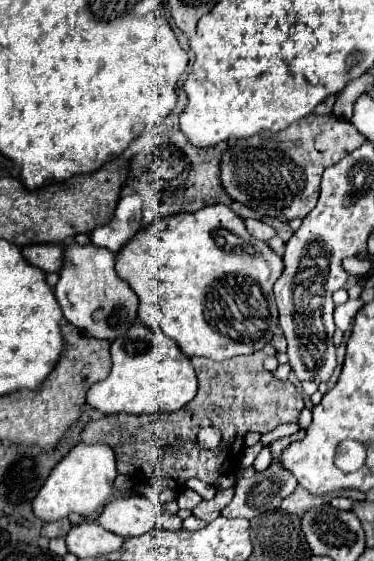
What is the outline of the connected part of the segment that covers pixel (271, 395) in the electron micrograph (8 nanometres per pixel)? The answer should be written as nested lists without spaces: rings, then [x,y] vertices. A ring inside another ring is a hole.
[[[254,351],[254,353],[250,353],[250,355],[238,355],[238,357],[234,357],[234,359],[226,359],[226,361],[222,361],[222,363],[212,361],[212,359],[192,357],[190,361],[192,361],[192,365],[196,367],[196,373],[198,373],[198,395],[196,395],[196,399],[194,399],[194,401],[186,403],[186,407],[182,407],[182,409],[178,409],[178,411],[174,411],[174,413],[170,413],[170,415],[104,415],[104,417],[100,417],[100,419],[90,421],[90,423],[82,429],[82,435],[80,435],[80,437],[82,437],[82,441],[84,441],[84,443],[106,443],[106,445],[110,445],[110,447],[114,449],[114,453],[116,453],[118,473],[124,473],[124,475],[144,473],[144,475],[154,475],[154,477],[158,477],[158,479],[176,479],[176,481],[162,481],[162,483],[164,483],[164,485],[168,485],[170,489],[182,489],[182,487],[184,487],[184,483],[186,483],[186,479],[190,479],[190,477],[198,477],[200,481],[204,481],[204,483],[212,485],[212,483],[218,479],[218,475],[220,475],[220,473],[226,473],[226,471],[224,471],[226,461],[234,463],[234,459],[236,459],[234,455],[236,455],[238,451],[242,451],[242,441],[244,441],[244,435],[246,435],[246,433],[254,431],[263,435],[268,433],[268,431],[272,431],[272,429],[276,429],[276,427],[278,427],[278,425],[282,425],[282,423],[298,423],[298,417],[300,417],[302,409],[304,409],[304,397],[302,397],[302,391],[300,391],[300,389],[296,389],[290,381],[284,381],[284,383],[282,383],[282,381],[276,381],[276,379],[272,377],[272,373],[270,373],[270,371],[266,371],[266,369],[264,369],[264,365],[262,365],[264,357],[266,357],[266,353],[264,353],[264,351]],[[208,425],[212,425],[212,427],[220,429],[220,433],[222,433],[222,441],[220,441],[220,445],[218,445],[216,449],[202,449],[202,447],[198,447],[198,443],[196,443],[198,429],[208,427]]]

